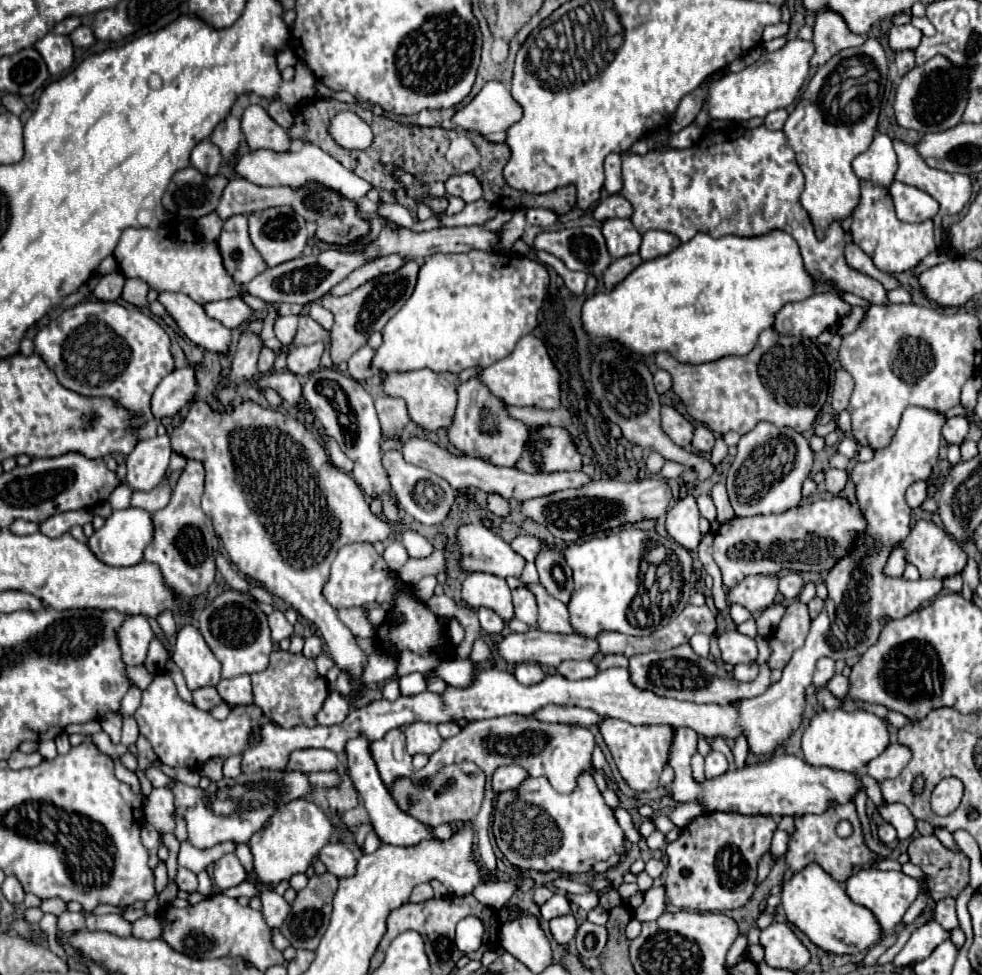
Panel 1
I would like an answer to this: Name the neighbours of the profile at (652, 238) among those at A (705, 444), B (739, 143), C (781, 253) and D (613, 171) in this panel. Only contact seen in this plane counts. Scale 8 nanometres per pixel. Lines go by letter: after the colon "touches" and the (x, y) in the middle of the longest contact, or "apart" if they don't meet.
A: apart
B: touches (665, 231)
C: touches (662, 255)
D: apart

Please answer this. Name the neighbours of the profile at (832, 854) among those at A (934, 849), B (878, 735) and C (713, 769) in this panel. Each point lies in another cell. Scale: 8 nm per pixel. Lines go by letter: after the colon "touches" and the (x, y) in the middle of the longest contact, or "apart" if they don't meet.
A: apart
B: apart
C: apart

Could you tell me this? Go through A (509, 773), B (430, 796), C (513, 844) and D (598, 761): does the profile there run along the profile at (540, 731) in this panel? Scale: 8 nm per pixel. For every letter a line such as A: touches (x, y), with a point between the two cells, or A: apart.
A: touches (515, 764)
B: touches (442, 768)
C: touches (555, 789)
D: touches (591, 758)

